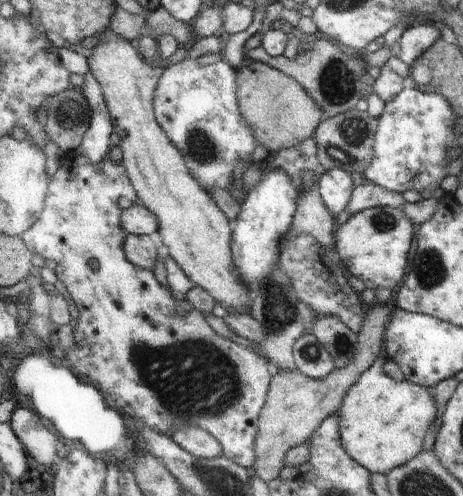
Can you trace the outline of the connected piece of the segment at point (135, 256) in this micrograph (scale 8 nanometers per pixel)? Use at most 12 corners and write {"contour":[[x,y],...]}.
{"contour":[[128,234],[122,248],[133,265],[152,272],[161,253],[156,238]]}

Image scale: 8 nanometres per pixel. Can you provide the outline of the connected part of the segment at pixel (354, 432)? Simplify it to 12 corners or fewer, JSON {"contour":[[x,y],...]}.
{"contour":[[376,360],[339,412],[348,456],[387,475],[422,452],[436,404]]}

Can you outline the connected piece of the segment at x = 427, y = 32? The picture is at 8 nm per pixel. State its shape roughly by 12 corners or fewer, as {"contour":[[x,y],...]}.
{"contour":[[438,23],[408,27],[397,40],[411,65],[442,39]]}

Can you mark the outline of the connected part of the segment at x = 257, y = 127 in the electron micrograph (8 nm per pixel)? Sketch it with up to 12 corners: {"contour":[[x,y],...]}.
{"contour":[[238,64],[239,108],[257,146],[300,146],[323,111],[299,81]]}

